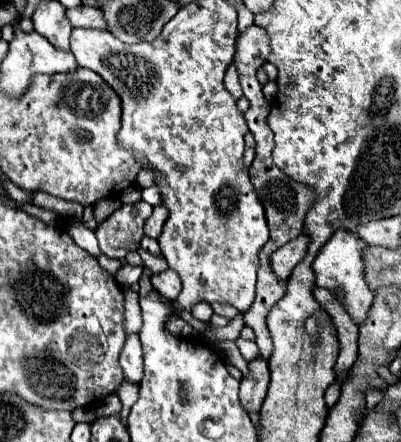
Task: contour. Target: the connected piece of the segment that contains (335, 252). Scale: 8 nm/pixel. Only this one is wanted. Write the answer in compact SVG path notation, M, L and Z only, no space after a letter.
M339 229L333 233L333 237L323 245L319 255L313 261L313 271L317 277L317 287L341 293L345 297L345 311L351 315L351 319L361 325L369 313L369 305L373 305L373 291L367 287L363 279L363 259L361 251L365 247L365 241L355 239L345 229Z

